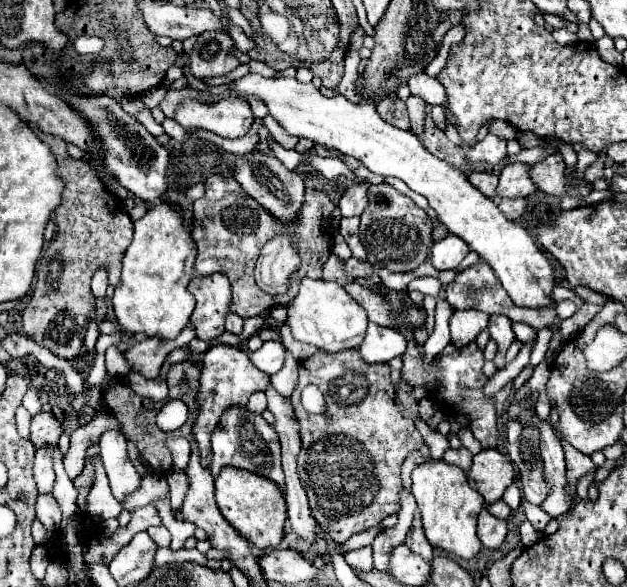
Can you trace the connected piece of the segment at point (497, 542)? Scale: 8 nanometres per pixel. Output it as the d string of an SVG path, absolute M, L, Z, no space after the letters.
M481 511L479 515L479 525L477 525L477 535L487 549L497 549L503 545L507 537L507 523L493 517L489 511Z

